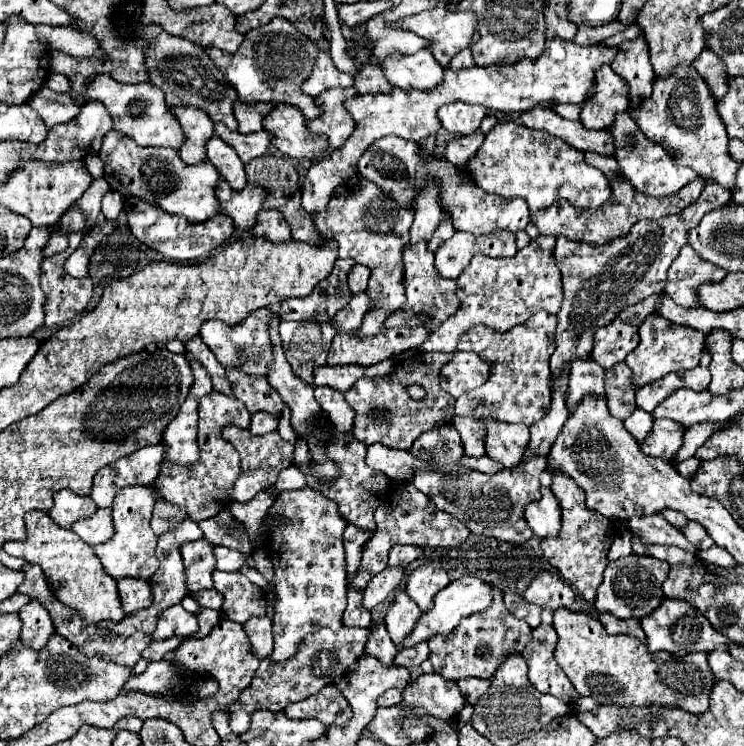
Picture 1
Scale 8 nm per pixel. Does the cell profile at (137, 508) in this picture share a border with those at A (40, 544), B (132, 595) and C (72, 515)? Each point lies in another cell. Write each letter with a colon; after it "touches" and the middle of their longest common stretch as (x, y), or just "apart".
A: touches (102, 564)
B: touches (133, 577)
C: apart

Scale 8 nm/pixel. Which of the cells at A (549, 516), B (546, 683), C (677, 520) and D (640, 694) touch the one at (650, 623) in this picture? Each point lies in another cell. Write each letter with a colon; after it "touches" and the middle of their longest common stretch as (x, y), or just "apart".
A: apart
B: apart
C: apart
D: touches (672, 654)

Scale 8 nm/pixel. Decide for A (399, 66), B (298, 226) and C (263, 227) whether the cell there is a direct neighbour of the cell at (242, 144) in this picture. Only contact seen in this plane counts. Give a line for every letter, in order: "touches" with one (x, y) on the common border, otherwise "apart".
A: apart
B: touches (255, 158)
C: apart

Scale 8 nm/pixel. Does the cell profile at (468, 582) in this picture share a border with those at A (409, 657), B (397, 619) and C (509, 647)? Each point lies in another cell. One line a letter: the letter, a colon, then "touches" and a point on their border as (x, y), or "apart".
A: touches (415, 644)
B: touches (413, 630)
C: touches (463, 618)

